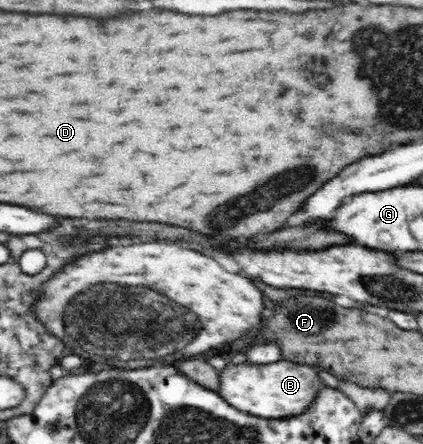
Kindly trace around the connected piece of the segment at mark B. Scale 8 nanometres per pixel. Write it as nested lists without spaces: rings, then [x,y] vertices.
[[[277,361],[267,365],[229,365],[221,371],[219,395],[239,411],[263,419],[279,420],[305,413],[311,401],[319,395],[321,387],[323,381],[311,367],[295,365],[291,361]]]

